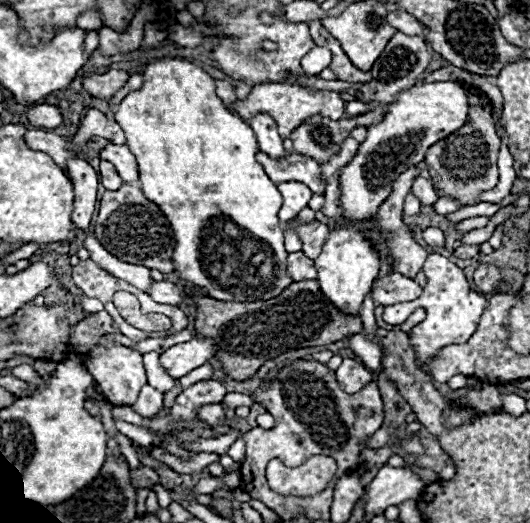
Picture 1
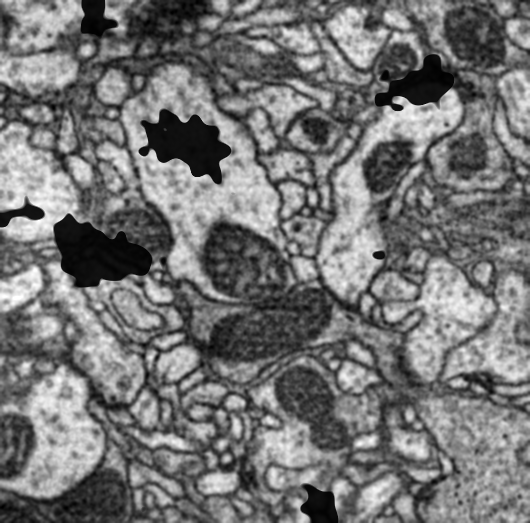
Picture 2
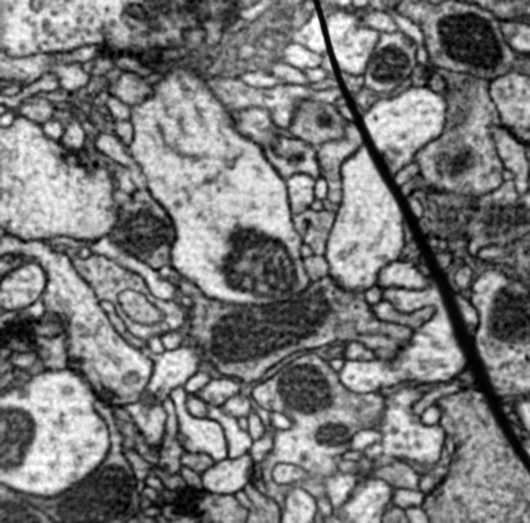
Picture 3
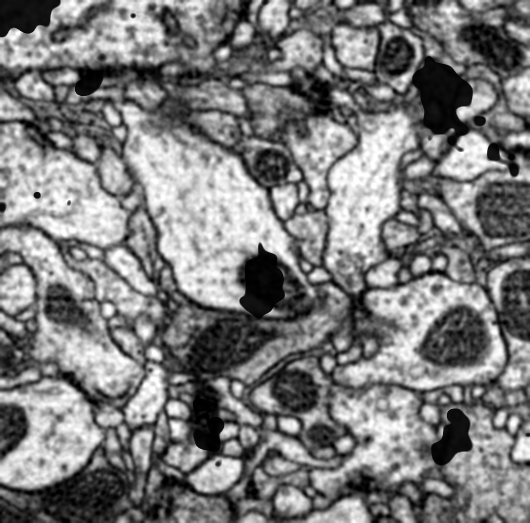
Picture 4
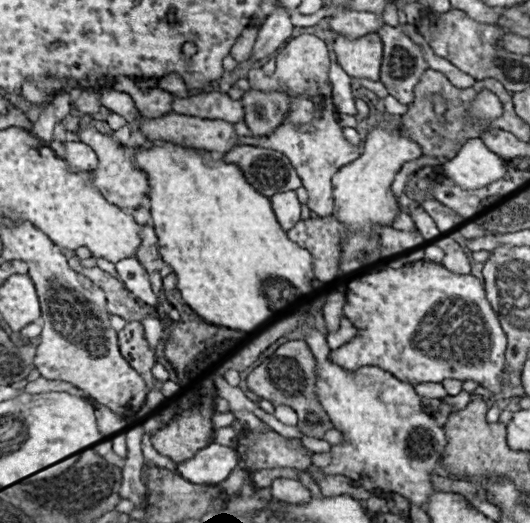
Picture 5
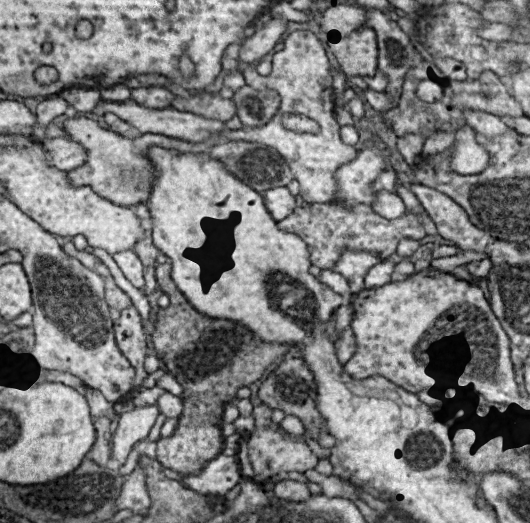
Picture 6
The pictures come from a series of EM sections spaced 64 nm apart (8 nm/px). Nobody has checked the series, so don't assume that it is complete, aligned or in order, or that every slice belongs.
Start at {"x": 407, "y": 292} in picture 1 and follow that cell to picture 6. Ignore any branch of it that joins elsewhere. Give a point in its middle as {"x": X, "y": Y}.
{"x": 381, "y": 274}

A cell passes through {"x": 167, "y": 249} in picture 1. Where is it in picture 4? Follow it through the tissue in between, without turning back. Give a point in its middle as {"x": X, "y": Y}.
{"x": 142, "y": 242}

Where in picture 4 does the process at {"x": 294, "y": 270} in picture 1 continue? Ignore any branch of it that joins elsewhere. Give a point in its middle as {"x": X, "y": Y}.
{"x": 318, "y": 275}

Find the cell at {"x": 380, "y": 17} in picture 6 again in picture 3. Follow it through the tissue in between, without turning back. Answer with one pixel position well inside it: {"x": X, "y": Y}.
{"x": 394, "y": 60}

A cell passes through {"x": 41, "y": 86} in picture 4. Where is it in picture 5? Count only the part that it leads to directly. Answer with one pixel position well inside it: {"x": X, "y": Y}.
{"x": 33, "y": 93}

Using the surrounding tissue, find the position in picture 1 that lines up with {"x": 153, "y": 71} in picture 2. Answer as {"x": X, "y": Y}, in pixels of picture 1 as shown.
{"x": 153, "y": 71}

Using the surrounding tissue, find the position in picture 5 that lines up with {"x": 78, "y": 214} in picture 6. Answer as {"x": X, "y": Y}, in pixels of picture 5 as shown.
{"x": 82, "y": 222}

